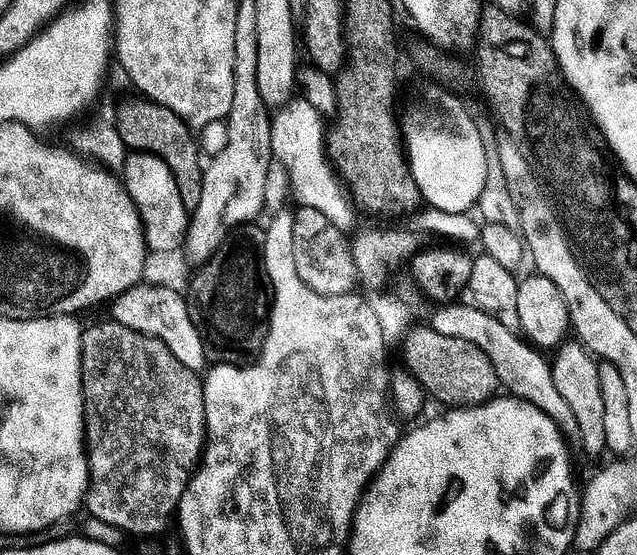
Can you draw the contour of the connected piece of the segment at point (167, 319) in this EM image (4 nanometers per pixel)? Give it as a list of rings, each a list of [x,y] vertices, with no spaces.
[[[141,285],[120,296],[111,307],[113,322],[162,341],[178,357],[178,361],[186,365],[186,369],[200,373],[210,363],[204,339],[197,331],[191,306],[183,294],[172,289]]]

